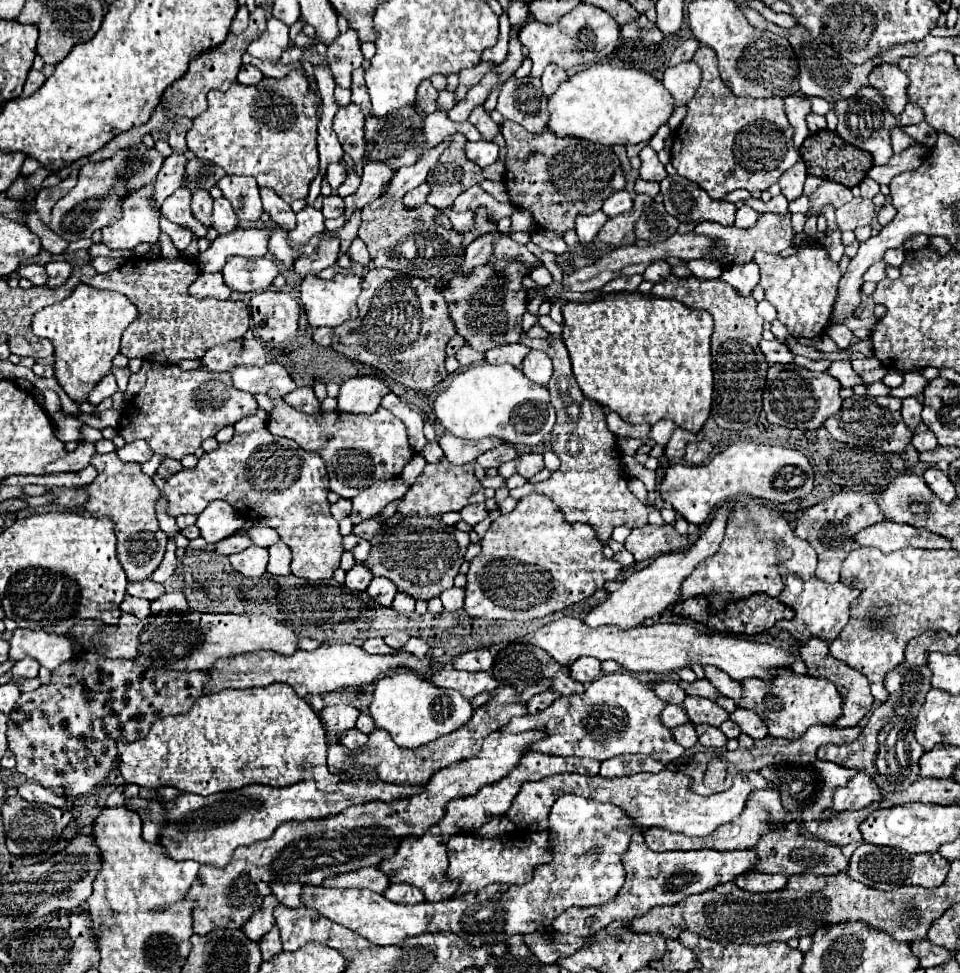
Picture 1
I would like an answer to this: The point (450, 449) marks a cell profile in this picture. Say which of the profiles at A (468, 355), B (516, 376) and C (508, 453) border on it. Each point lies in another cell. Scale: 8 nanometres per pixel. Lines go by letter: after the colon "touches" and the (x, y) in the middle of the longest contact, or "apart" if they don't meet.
A: apart
B: touches (474, 439)
C: touches (489, 449)

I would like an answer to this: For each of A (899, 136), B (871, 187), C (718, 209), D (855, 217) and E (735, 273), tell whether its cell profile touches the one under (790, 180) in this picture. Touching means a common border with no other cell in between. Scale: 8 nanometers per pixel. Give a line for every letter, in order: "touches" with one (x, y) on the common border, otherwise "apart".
A: apart
B: apart
C: apart
D: apart
E: apart

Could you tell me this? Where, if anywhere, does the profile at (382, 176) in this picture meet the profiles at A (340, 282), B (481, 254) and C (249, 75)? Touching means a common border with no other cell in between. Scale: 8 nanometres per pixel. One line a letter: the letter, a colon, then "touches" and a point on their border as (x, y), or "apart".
A: apart
B: apart
C: apart

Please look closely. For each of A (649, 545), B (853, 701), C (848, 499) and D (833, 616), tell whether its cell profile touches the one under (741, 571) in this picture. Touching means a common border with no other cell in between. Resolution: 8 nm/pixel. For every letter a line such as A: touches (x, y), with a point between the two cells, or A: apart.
A: apart
B: apart
C: touches (811, 547)
D: touches (800, 577)

